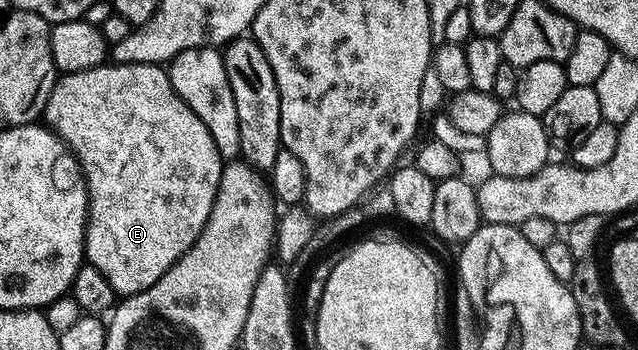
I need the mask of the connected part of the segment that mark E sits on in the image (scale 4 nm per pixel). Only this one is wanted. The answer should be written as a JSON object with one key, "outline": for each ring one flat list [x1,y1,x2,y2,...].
{"outline":[[119,62,96,66,90,70,80,70,74,74,61,74,52,83,48,94,44,99,44,121,76,158,78,166,81,167,81,177,85,180,85,191,89,193,89,212,85,224,85,258,88,265,99,268,99,272,107,276,107,284,111,284,114,295,128,296,151,288,151,284,155,284,155,280,159,280,163,272,170,270,191,249,211,216,211,208,215,204,221,179,223,159,217,150,215,140,211,140,207,124,203,124,203,120,199,120,199,116,195,116,195,112,191,112,191,108,187,108,184,100,177,95,168,73,160,65,148,62]]}

